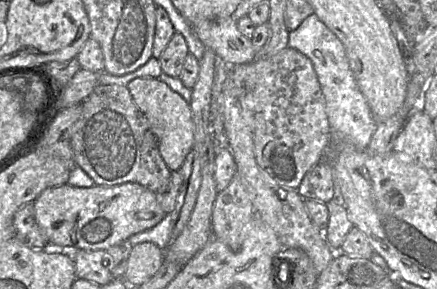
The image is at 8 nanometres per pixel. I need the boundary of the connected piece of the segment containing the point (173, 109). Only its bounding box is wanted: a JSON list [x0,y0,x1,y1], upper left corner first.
[126,78,194,172]

